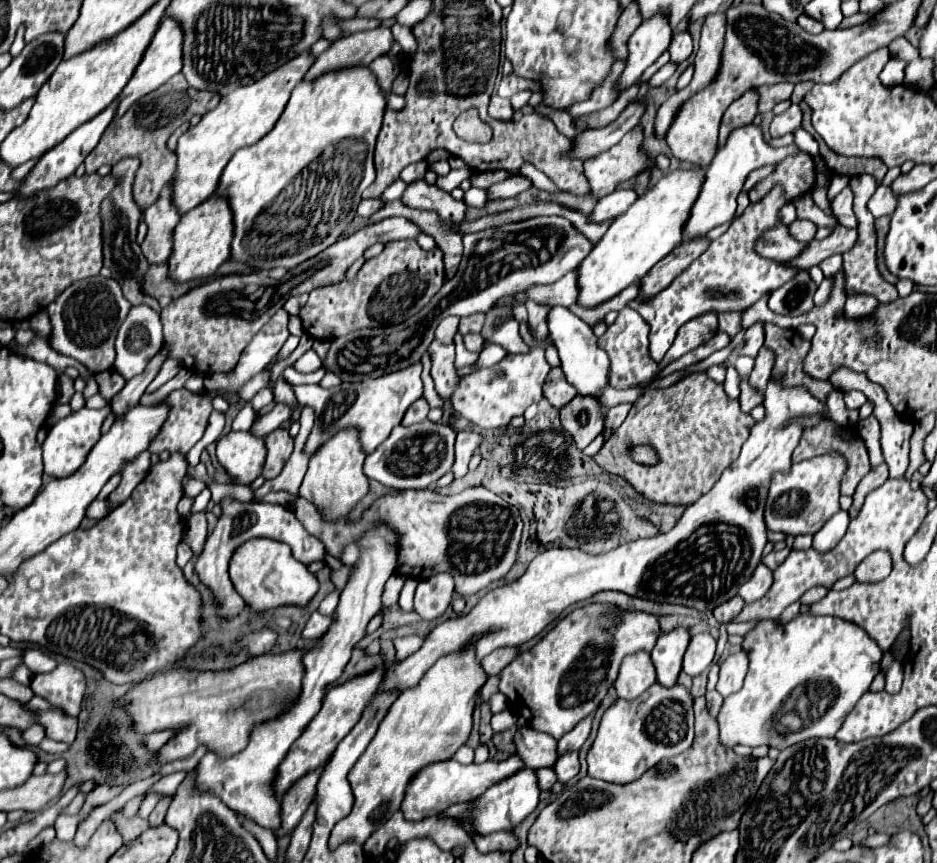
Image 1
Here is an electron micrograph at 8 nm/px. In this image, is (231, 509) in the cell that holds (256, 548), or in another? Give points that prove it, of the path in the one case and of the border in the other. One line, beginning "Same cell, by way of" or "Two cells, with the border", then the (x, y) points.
Two cells, with the border (246, 604), (246, 601), (235, 591), (228, 568), (235, 551), (247, 541), (254, 538), (267, 538), (286, 543), (291, 548), (293, 555), (307, 566)

